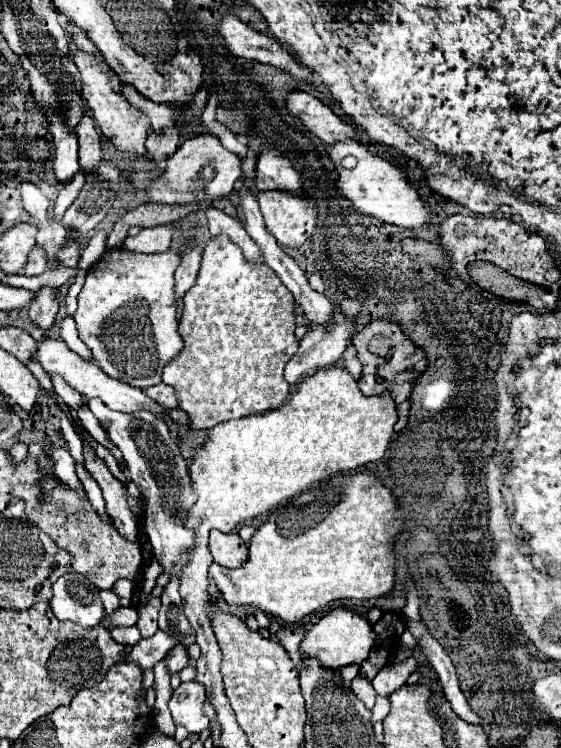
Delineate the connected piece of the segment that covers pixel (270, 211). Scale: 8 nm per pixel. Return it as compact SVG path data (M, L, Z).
M260 192L258 204L268 232L280 246L296 248L312 236L318 226L318 210L310 198L292 192Z

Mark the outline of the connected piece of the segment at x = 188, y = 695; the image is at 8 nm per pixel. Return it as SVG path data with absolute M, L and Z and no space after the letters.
M182 682L170 700L170 712L176 726L186 726L188 732L202 732L210 728L210 720L204 714L206 688L200 682Z

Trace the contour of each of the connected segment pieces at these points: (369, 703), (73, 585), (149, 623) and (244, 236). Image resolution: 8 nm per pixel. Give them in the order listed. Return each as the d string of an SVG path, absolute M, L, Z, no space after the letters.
M364 676L354 678L354 680L352 680L352 684L350 684L350 688L352 688L352 692L356 692L356 696L366 704L366 708L368 708L368 710L374 706L376 690L374 690L374 686L372 686L372 682L370 682L368 678L364 678Z
M66 572L60 576L60 580L52 586L52 592L54 596L50 600L50 608L56 612L58 620L70 620L92 628L98 626L106 616L100 590L78 572Z
M148 596L146 604L140 606L140 620L136 628L144 638L150 638L158 630L158 608L160 608L160 598Z
M214 206L206 208L206 218L208 218L208 228L210 228L210 232L214 236L220 234L220 232L228 234L230 240L236 242L242 248L242 252L244 252L244 256L248 256L248 260L262 262L258 246L254 244L254 240L248 236L248 232L244 230L244 226L238 220L234 220L232 216L228 216L226 212L222 212L222 210L214 208Z

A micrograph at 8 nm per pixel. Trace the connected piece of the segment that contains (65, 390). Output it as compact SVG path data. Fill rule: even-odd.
M50 374L50 378L52 378L52 384L54 384L56 394L64 400L64 404L66 404L72 412L76 412L76 410L82 406L82 396L80 396L72 386L68 386L66 380L64 380L62 376Z

